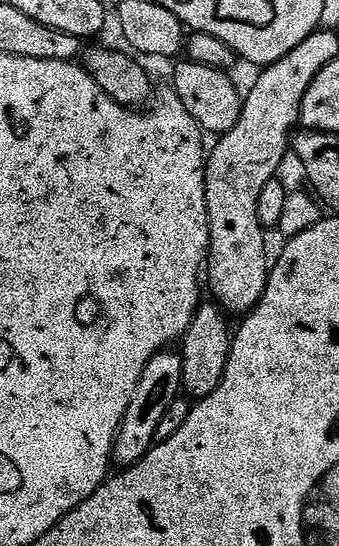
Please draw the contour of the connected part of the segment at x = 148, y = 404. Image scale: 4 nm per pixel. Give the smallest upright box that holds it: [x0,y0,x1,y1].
[113,352,183,467]

